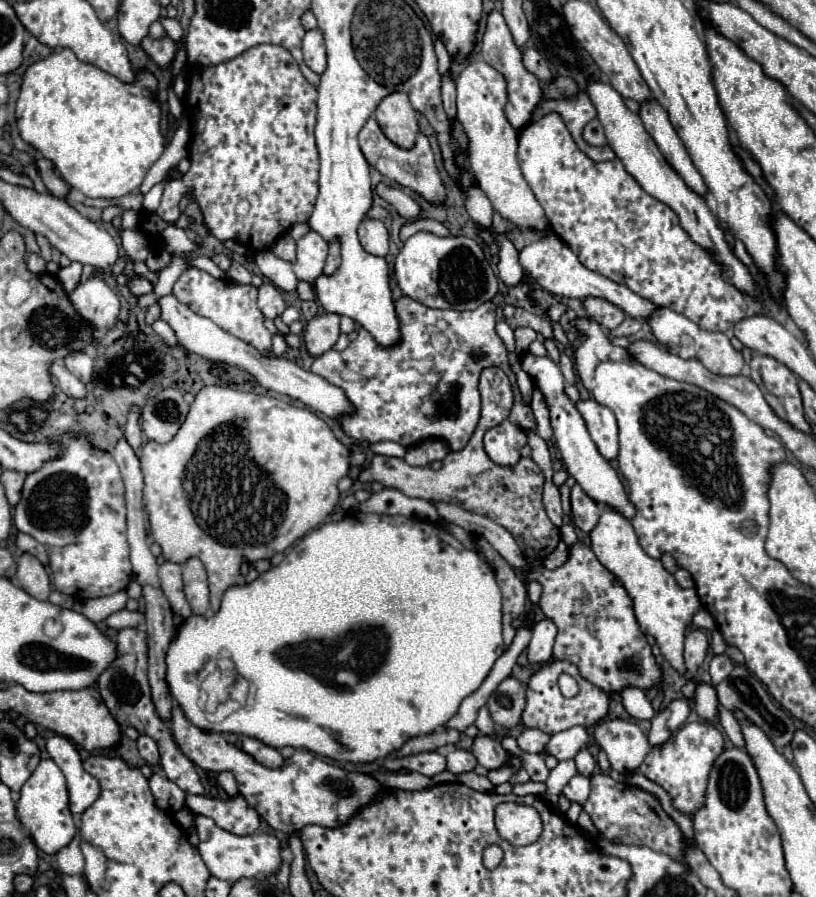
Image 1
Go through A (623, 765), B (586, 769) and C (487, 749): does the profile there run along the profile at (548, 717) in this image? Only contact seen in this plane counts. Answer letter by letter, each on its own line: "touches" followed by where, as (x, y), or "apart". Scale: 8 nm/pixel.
A: touches (599, 721)
B: apart
C: apart

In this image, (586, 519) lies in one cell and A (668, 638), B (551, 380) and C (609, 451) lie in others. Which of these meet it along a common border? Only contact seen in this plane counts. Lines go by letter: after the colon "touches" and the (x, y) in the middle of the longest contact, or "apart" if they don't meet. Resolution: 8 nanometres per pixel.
A: touches (597, 521)
B: touches (587, 494)
C: apart

